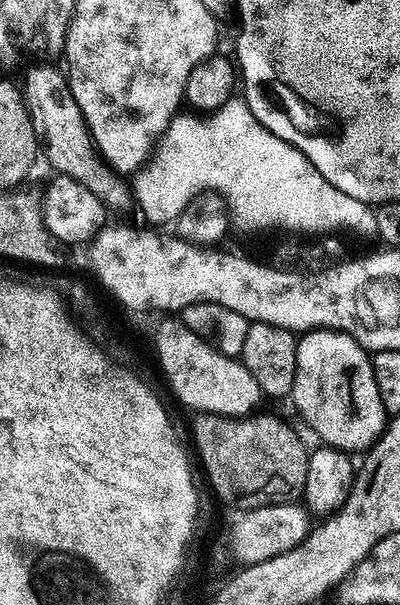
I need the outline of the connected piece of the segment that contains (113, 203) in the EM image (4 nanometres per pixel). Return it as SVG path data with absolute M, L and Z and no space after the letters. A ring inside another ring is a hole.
M33 65L26 71L25 85L23 84L25 106L31 115L31 123L35 127L44 160L45 157L49 160L54 174L83 183L83 187L87 187L91 195L104 203L106 210L113 212L114 209L121 213L128 205L134 204L133 190L127 184L126 178L113 172L97 152L93 136L83 119L83 111L79 111L79 103L75 103L75 95L71 95L66 74L58 69L53 65Z

